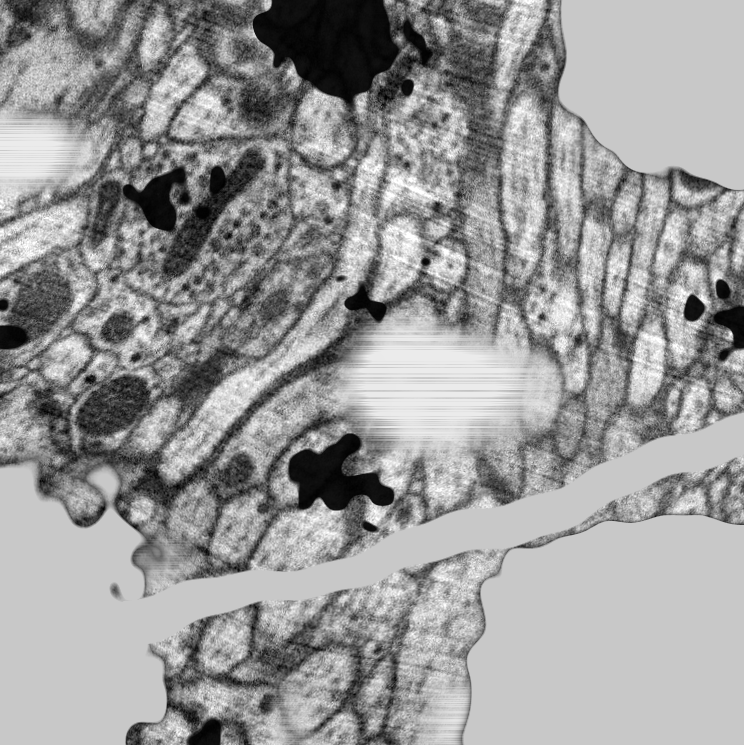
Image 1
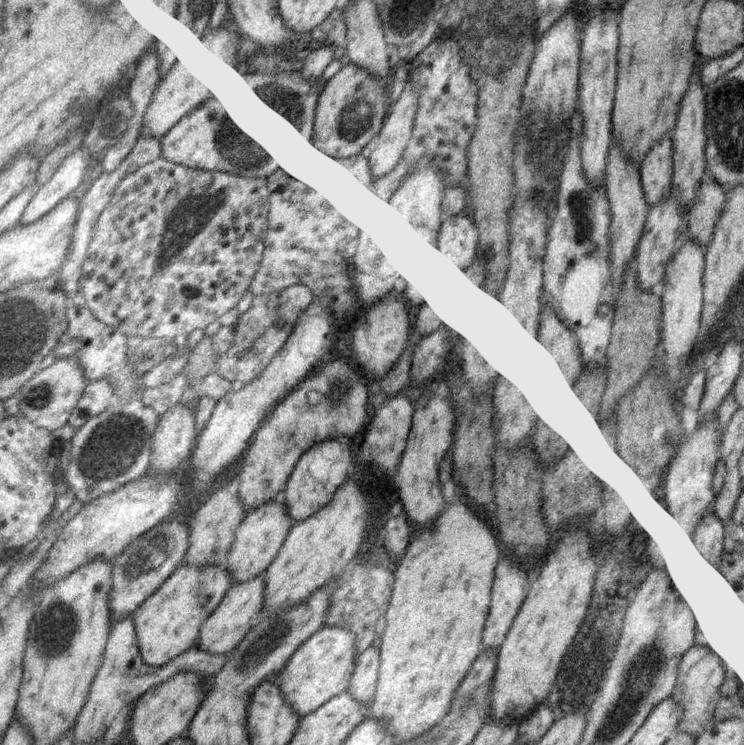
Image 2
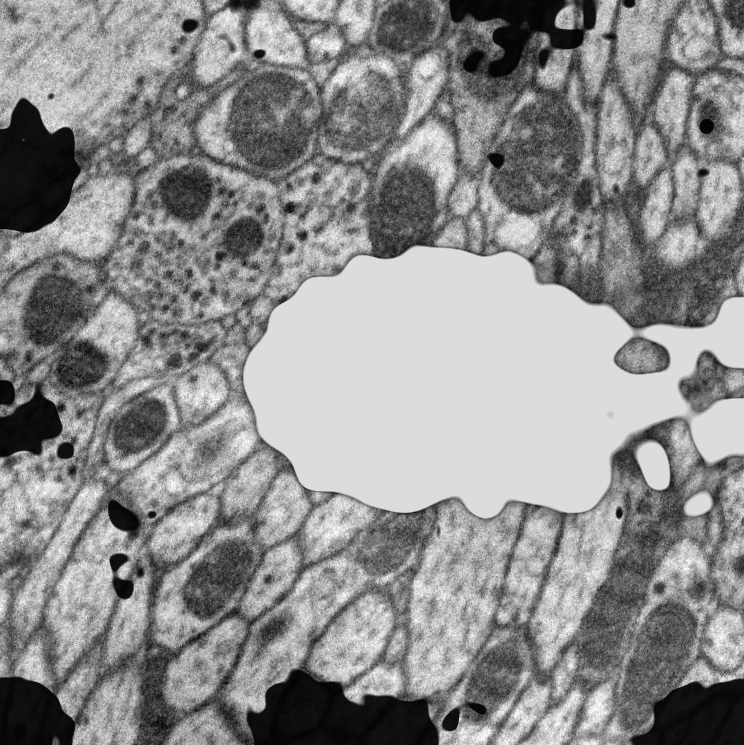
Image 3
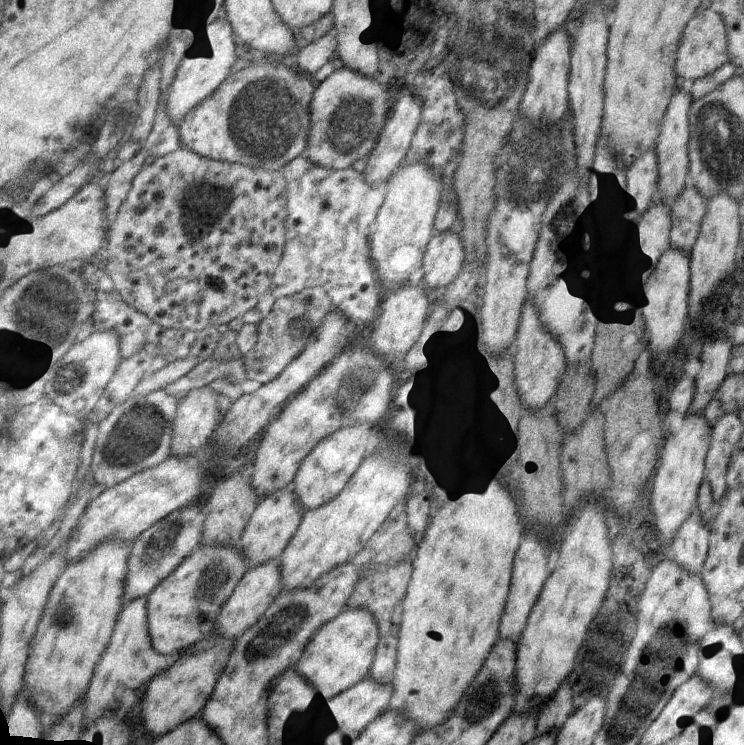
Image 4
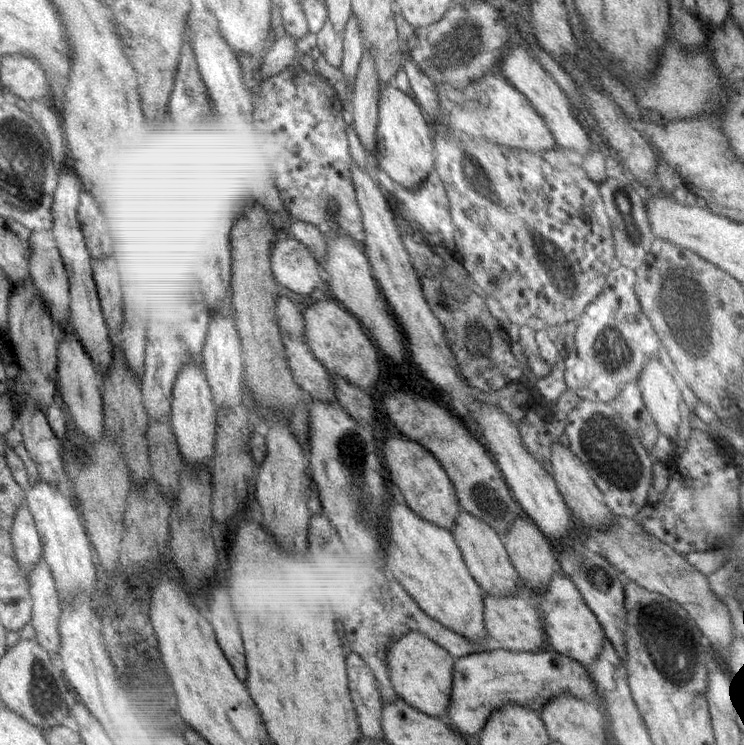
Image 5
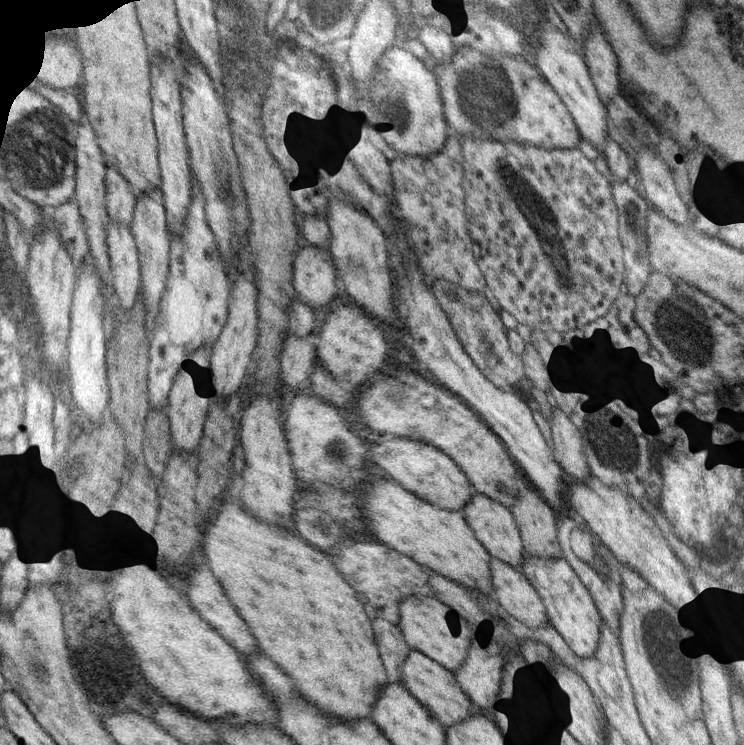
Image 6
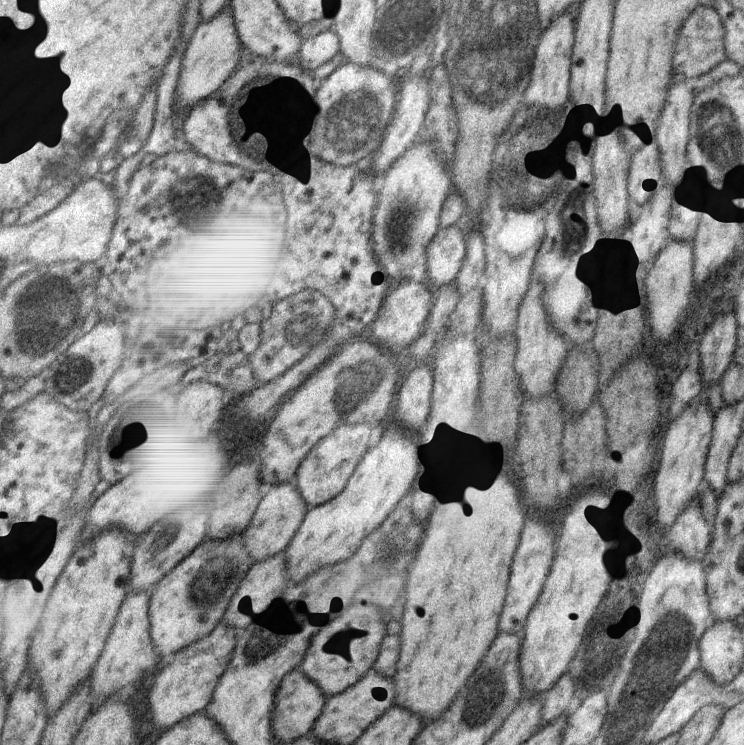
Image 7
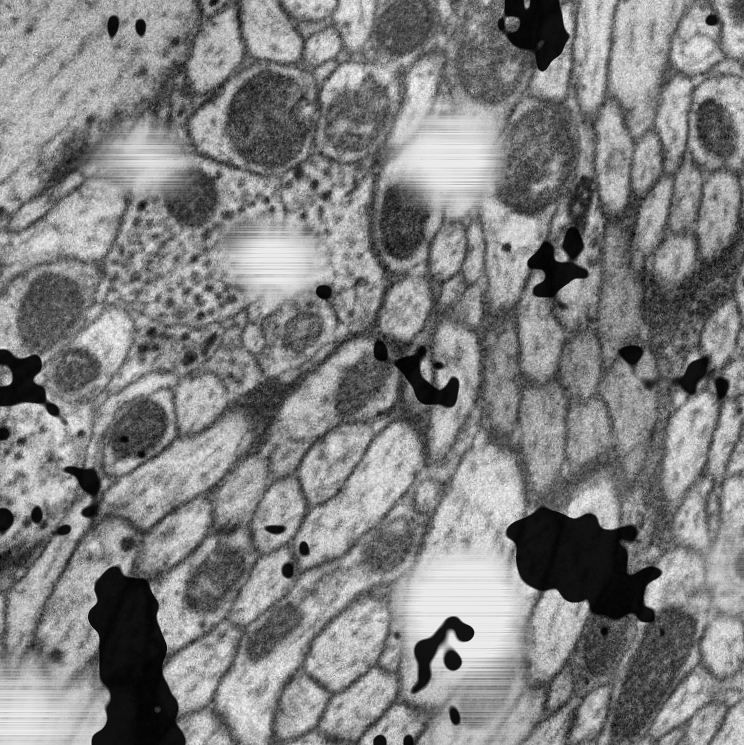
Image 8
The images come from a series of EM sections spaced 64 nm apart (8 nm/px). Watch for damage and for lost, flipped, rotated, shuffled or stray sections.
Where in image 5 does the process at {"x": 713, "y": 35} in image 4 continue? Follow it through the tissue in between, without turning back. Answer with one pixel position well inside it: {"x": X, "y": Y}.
{"x": 20, "y": 75}

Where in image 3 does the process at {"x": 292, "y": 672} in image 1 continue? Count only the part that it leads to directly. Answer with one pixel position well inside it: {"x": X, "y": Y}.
{"x": 355, "y": 642}

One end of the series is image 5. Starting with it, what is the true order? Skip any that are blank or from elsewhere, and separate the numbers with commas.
5, 1, 6, 2, 4, 7, 8, 3

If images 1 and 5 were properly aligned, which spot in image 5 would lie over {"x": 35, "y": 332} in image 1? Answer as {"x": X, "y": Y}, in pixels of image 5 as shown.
{"x": 687, "y": 345}

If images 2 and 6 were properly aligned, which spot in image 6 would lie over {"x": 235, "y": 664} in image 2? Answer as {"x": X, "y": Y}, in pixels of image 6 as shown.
{"x": 508, "y": 629}

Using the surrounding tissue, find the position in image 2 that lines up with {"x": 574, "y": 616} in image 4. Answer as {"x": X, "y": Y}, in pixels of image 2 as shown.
{"x": 557, "y": 623}

